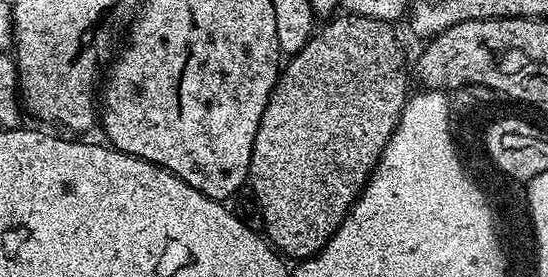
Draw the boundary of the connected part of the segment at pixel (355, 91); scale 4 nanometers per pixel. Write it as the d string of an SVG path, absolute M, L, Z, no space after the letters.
M333 16L327 22L329 25L325 29L317 28L302 47L302 51L291 54L287 58L286 64L281 68L280 76L276 78L276 85L272 89L270 99L266 103L266 111L262 111L262 123L258 123L258 135L254 135L254 151L250 155L250 171L246 185L249 190L252 188L252 193L256 196L256 205L260 208L261 219L264 220L265 230L263 229L263 232L266 234L267 240L273 249L288 259L314 256L322 247L326 247L326 243L332 238L334 231L338 231L342 219L350 211L350 207L363 191L365 183L368 182L372 168L380 162L382 151L388 140L392 138L396 124L400 122L404 104L410 96L410 88L408 89L410 69L409 66L408 69L404 66L404 49L400 46L395 31L392 30L395 28L389 22L369 17L340 16Z

